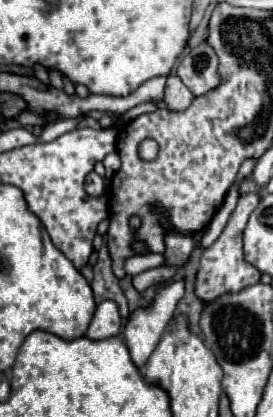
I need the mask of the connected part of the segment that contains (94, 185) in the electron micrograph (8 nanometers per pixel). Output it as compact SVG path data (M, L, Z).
M92 171L92 173L86 175L86 185L84 185L84 189L86 189L88 195L100 197L102 191L104 191L104 179L102 179L96 171Z

